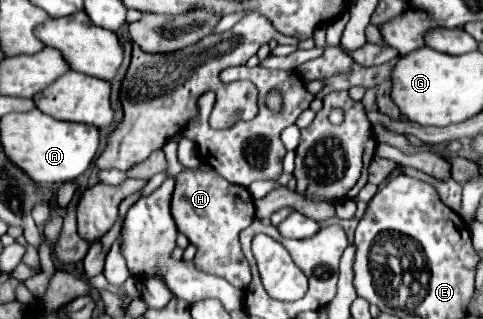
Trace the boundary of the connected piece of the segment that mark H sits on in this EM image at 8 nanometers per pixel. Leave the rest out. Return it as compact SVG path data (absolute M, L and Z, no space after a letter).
M186 170L186 172L176 176L176 188L174 188L174 194L172 194L172 216L176 220L178 232L186 234L188 240L198 248L198 252L194 256L194 264L200 270L214 274L214 276L222 276L236 288L246 288L250 284L250 280L252 280L250 266L248 266L248 260L242 254L240 240L238 240L238 234L244 228L248 228L250 222L254 220L254 198L250 196L248 188L230 184L226 178L218 176L218 172L214 172L214 170L206 170L206 172Z

